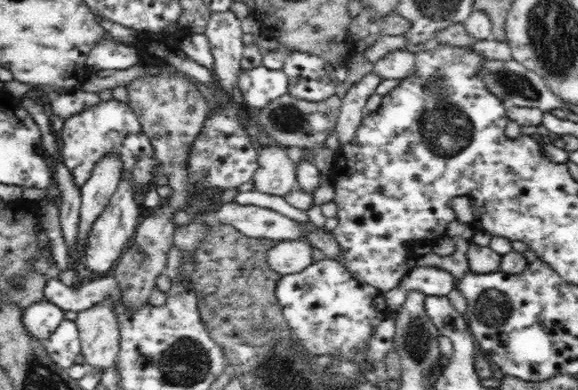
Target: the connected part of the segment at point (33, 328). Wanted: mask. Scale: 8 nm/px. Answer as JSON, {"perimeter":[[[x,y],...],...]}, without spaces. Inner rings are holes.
{"perimeter":[[[48,300],[32,304],[23,312],[23,320],[26,332],[34,340],[46,340],[57,329],[59,324],[65,320],[65,311],[52,304]]]}

